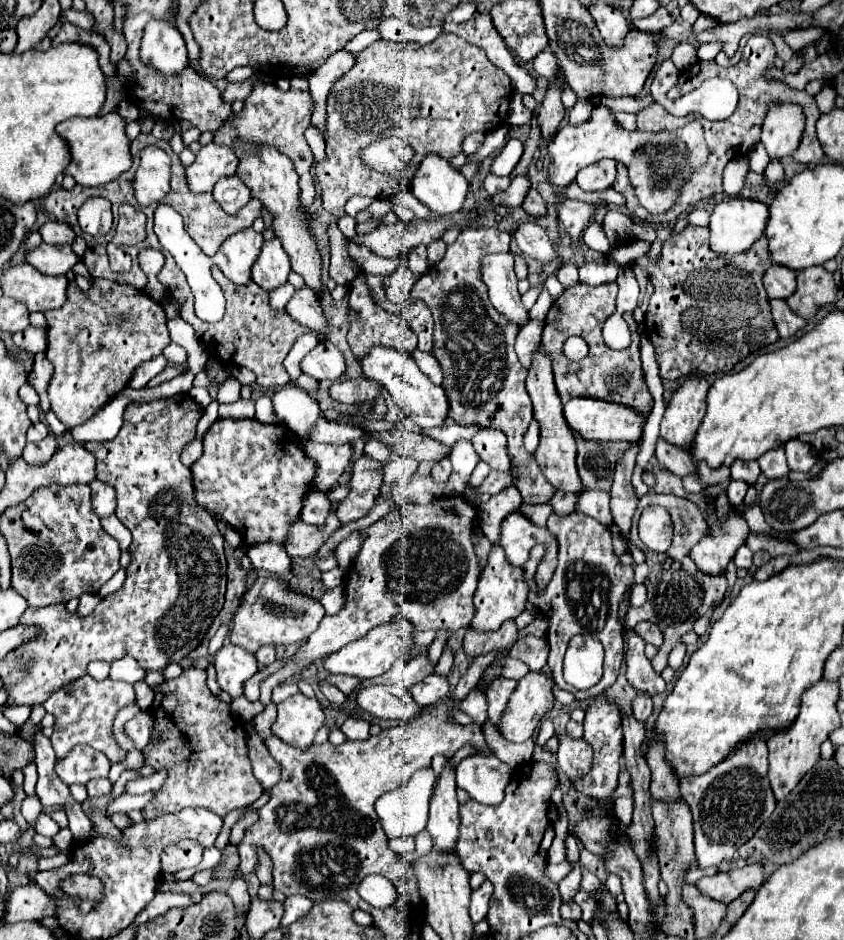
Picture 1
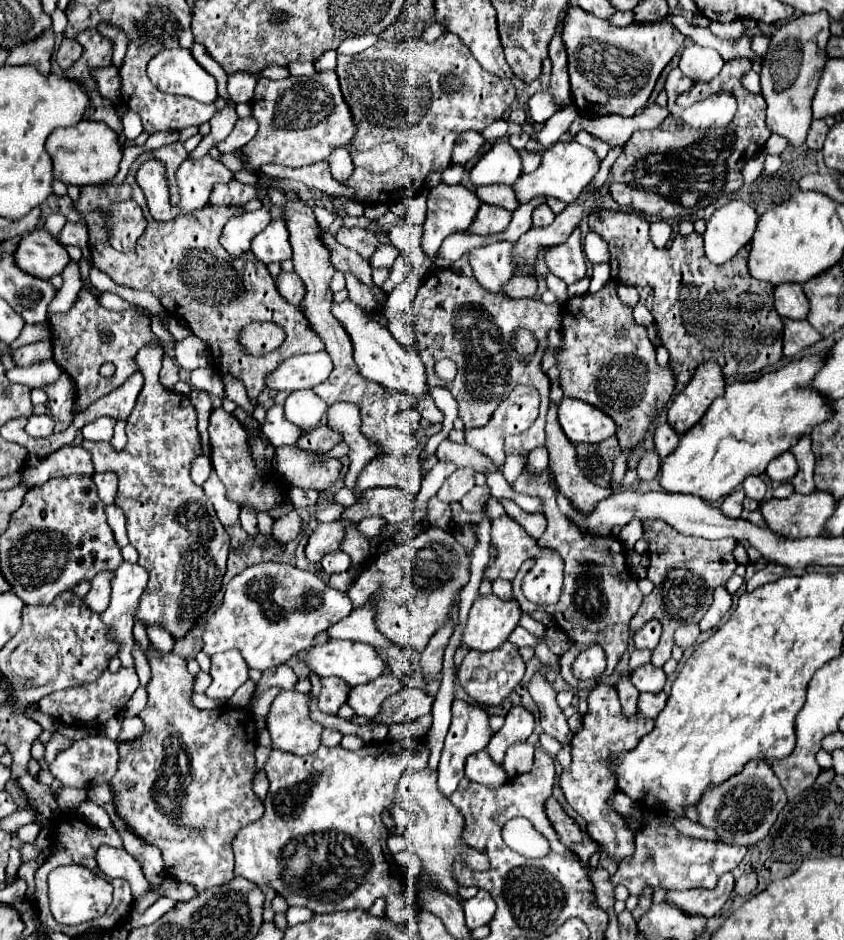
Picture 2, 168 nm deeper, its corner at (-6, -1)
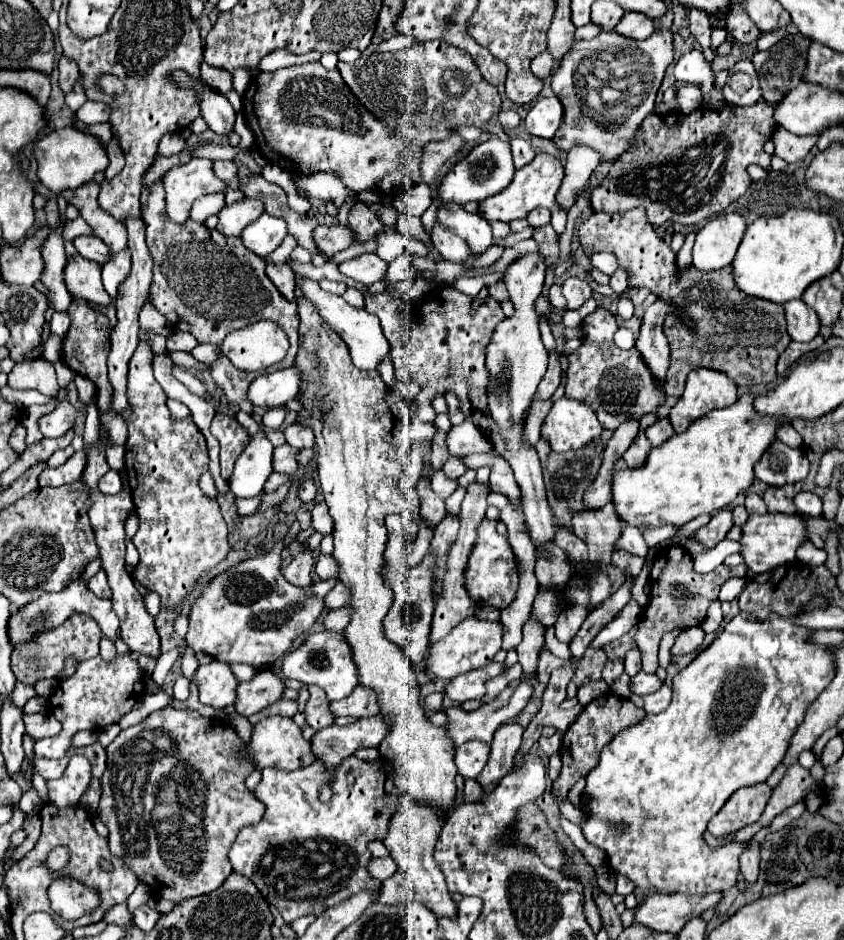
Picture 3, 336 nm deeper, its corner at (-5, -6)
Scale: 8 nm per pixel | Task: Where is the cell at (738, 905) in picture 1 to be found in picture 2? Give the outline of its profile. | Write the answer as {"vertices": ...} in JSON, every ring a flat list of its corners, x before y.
{"vertices":[[753,872,749,874,743,874,739,880,737,880,737,886,735,886,735,894,737,896,749,896,757,886,757,876]]}

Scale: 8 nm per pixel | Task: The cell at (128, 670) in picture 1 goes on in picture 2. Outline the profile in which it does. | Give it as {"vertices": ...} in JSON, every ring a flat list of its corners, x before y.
{"vertices":[[123,562,113,578,111,604,101,614,103,622,107,622,113,628,111,636,121,642,119,660,125,668,135,668,133,614,135,614,135,604,139,604,139,596,145,590,145,584,147,584,147,572,143,570,143,566]]}

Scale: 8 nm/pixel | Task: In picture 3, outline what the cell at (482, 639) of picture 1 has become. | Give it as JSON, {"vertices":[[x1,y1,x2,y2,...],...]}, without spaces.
{"vertices":[[488,663,486,667,480,667,450,679,450,683,444,689,444,695,448,695,456,705,468,699,482,699,486,695,486,681,502,673,504,673,502,663]]}

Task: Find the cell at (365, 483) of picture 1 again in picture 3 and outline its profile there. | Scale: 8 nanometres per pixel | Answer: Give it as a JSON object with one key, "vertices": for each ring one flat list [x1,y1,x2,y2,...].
{"vertices":[[304,549,298,557,294,557,294,561,288,567,282,567,282,577,288,583,294,583,296,587,310,587,312,579,310,579,310,571,312,571,314,559,312,559,312,549]]}

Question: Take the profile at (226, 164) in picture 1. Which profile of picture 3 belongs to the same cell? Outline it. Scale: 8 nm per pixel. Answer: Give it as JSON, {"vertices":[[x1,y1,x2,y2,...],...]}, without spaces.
{"vertices":[[192,159,178,167,172,167,162,175,166,191,166,215,174,223,188,219,192,203,208,193,222,193,226,183,212,171,210,159]]}

